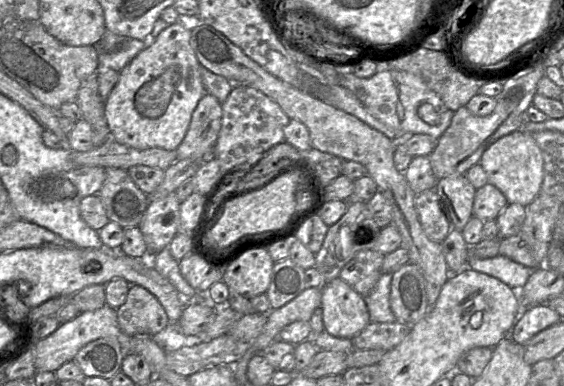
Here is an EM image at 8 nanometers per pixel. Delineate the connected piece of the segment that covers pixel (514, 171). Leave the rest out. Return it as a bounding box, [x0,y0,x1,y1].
[479,130,543,206]

